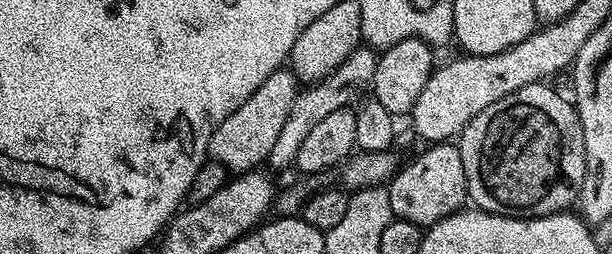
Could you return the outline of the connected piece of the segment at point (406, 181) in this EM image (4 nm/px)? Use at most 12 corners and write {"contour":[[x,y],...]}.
{"contour":[[430,144],[387,185],[394,218],[428,227],[466,204],[456,144]]}

